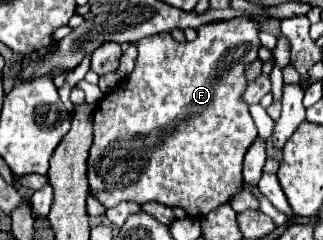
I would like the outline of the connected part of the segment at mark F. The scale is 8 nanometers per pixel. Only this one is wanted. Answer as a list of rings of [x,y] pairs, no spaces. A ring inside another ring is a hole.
[[[236,18],[228,22],[216,22],[216,24],[204,24],[204,28],[198,28],[198,36],[194,42],[176,42],[170,34],[156,34],[148,36],[144,40],[138,40],[138,60],[136,68],[110,92],[104,96],[94,112],[94,144],[88,154],[88,184],[90,192],[98,198],[98,202],[104,208],[112,208],[120,202],[136,202],[136,204],[146,204],[146,202],[158,202],[164,206],[172,208],[182,208],[188,216],[192,218],[202,218],[210,210],[226,204],[234,194],[242,190],[242,160],[250,144],[256,140],[256,124],[248,112],[248,104],[242,100],[242,92],[246,88],[246,78],[244,78],[244,68],[246,64],[254,62],[258,58],[258,24],[250,18]],[[150,138],[162,138],[156,146],[150,148]]]

